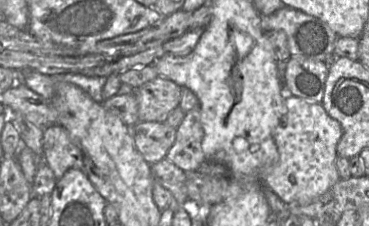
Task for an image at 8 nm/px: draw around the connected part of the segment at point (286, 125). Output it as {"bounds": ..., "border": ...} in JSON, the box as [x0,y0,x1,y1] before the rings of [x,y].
{"bounds":[262,93,342,205],"border":[[[286,93],[285,114],[273,133],[280,160],[273,168],[262,171],[262,182],[287,205],[311,203],[341,179],[336,161],[342,136],[341,124],[326,112],[322,104]]]}

